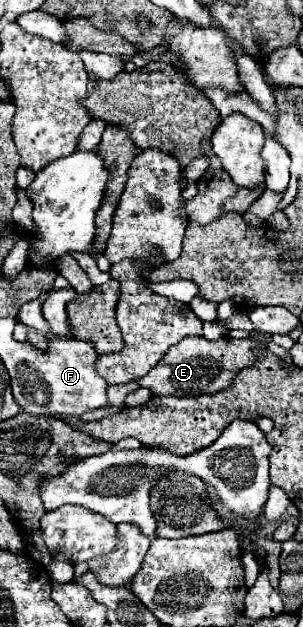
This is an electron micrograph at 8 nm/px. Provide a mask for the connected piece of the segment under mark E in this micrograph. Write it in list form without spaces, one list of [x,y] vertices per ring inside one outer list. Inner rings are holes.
[[[187,336],[179,344],[171,346],[159,364],[149,370],[145,378],[139,380],[141,386],[151,388],[155,396],[199,396],[215,394],[229,388],[235,380],[235,374],[243,368],[249,368],[257,362],[255,348],[259,346],[257,338],[237,340],[237,338],[219,338],[215,342],[203,336]]]

